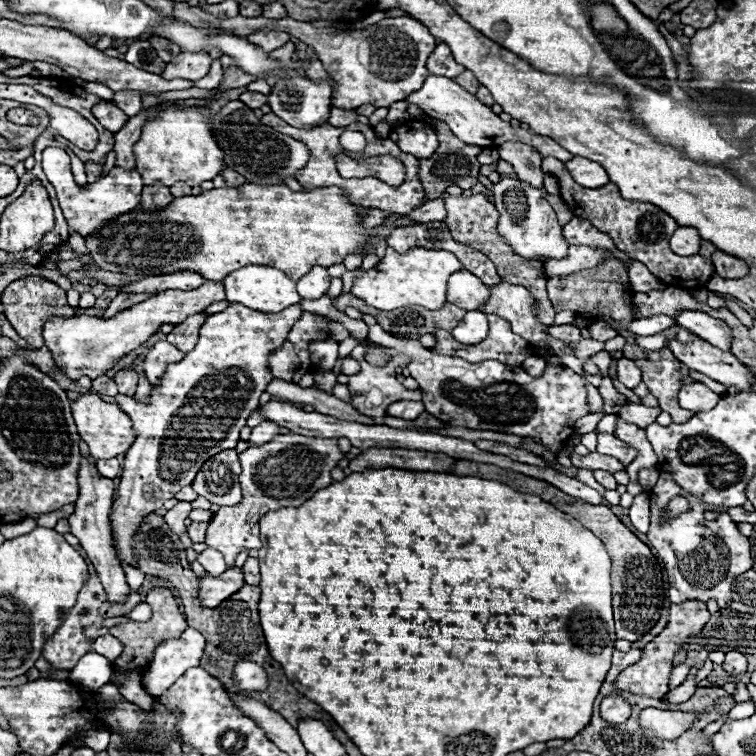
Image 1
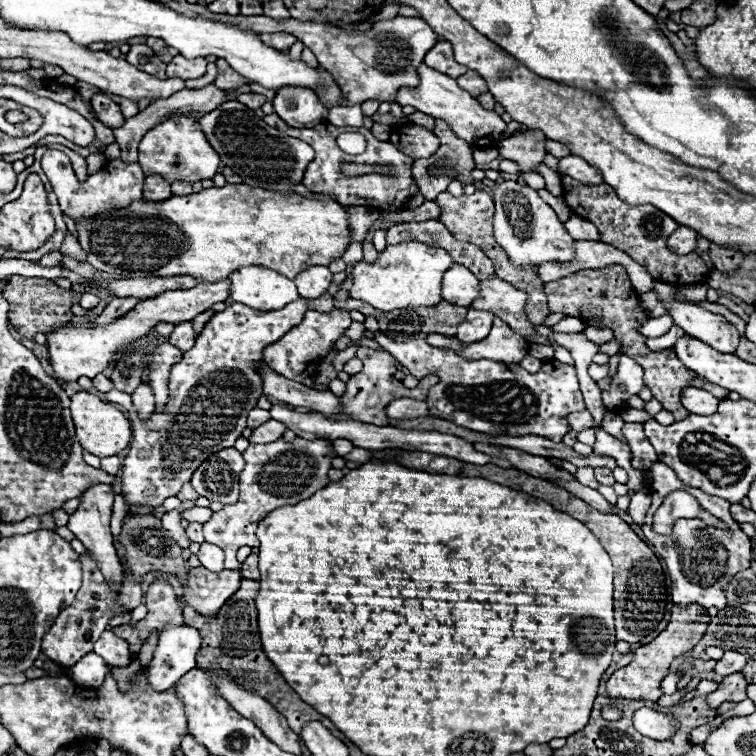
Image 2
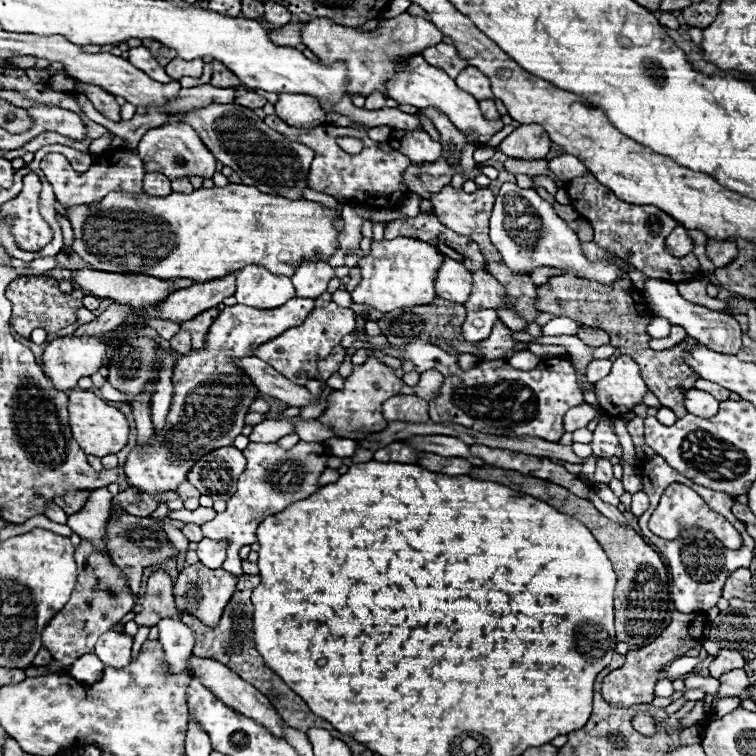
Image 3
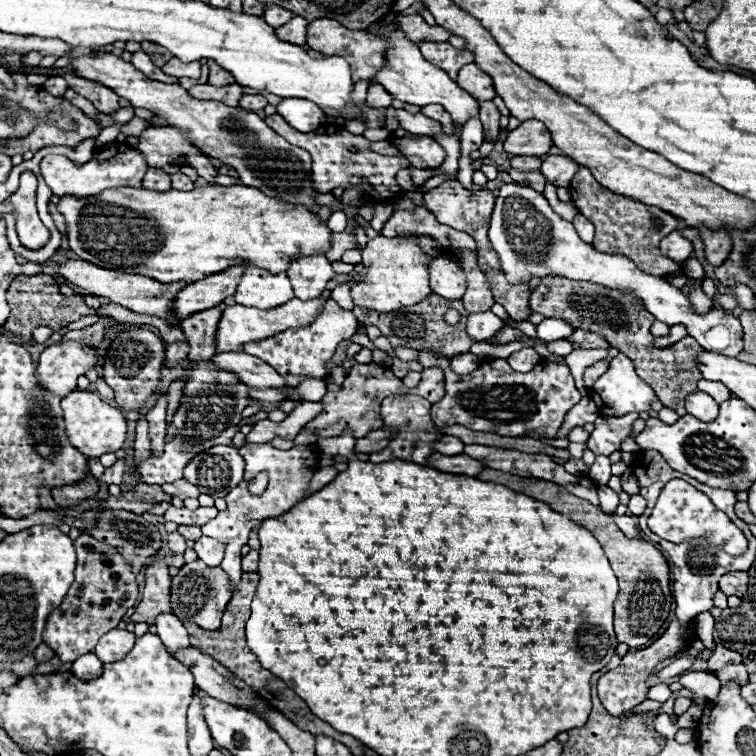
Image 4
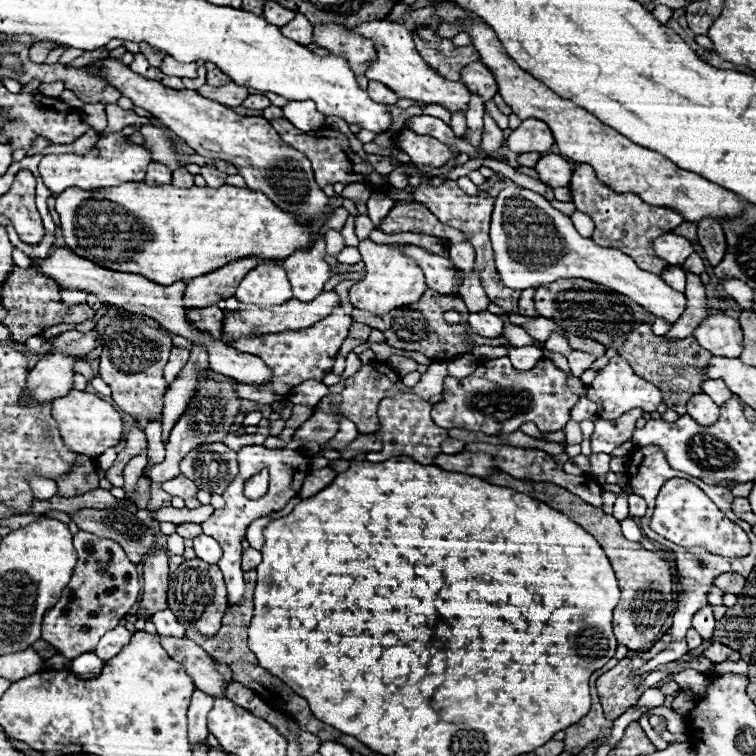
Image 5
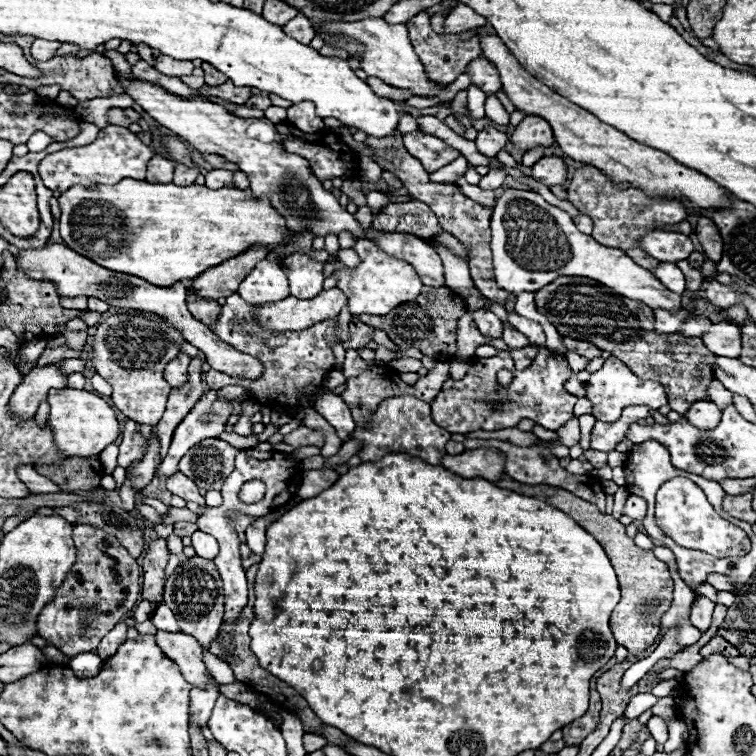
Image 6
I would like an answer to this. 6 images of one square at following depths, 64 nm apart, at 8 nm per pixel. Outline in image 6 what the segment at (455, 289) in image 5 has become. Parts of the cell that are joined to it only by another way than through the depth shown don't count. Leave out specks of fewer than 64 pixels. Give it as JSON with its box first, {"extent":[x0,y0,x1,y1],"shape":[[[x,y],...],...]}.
{"extent":[362,228,446,288],"shape":[[[372,228],[362,238],[372,240],[384,252],[412,264],[426,286],[440,288],[446,284],[444,266],[442,266],[440,256],[434,252],[434,248],[430,244],[420,240],[418,236],[400,234],[400,232],[380,232],[380,230]]]}

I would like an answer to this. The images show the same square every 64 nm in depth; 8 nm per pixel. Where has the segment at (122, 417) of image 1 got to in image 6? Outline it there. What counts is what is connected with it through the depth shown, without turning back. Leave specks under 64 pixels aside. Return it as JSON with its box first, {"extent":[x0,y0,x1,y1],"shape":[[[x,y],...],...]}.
{"extent":[48,390,120,456],"shape":[[[52,390],[48,396],[50,404],[50,416],[48,422],[52,426],[52,434],[56,440],[56,446],[66,456],[98,456],[108,444],[114,444],[114,440],[120,434],[120,422],[116,418],[116,412],[112,406],[108,406],[100,396],[86,392],[86,390]]]}

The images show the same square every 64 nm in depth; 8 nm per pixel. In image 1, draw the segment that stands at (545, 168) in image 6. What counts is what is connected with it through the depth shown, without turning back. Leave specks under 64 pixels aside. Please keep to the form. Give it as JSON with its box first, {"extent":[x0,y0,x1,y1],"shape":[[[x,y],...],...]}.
{"extent":[566,156,610,188],"shape":[[[574,156],[570,162],[566,162],[566,168],[570,170],[572,178],[584,188],[600,188],[610,182],[608,172],[600,164],[592,162],[588,158]]]}

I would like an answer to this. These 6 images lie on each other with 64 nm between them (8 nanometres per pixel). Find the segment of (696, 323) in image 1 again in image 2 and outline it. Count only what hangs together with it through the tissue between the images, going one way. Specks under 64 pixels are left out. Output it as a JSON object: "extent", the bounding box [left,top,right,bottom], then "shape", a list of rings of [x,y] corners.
{"extent":[654,284,740,352],"shape":[[[654,284],[654,292],[666,304],[668,314],[674,318],[674,324],[680,326],[686,334],[710,344],[718,352],[734,352],[740,340],[740,334],[724,316],[712,314],[700,306],[684,304],[674,300],[676,286],[672,284]]]}

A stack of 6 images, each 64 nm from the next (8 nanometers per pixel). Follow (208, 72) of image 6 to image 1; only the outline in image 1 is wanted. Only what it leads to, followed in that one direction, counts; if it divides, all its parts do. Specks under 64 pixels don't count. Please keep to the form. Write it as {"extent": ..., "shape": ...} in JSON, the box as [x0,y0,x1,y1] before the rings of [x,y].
{"extent":[220,56,258,90],"shape":[[[222,56],[220,58],[222,66],[224,66],[224,82],[220,84],[222,90],[230,90],[230,88],[240,88],[240,86],[248,86],[250,82],[258,80],[258,76],[248,76],[242,68],[236,68],[236,62],[230,56]]]}

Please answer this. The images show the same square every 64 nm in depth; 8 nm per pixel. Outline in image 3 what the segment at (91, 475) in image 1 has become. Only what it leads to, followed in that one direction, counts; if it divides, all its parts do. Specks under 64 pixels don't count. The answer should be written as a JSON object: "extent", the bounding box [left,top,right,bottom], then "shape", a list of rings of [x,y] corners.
{"extent":[68,486,112,552],"shape":[[[106,486],[96,488],[90,492],[82,510],[68,518],[68,526],[76,532],[82,540],[92,540],[100,552],[108,552],[106,546],[106,522],[112,510],[112,494]]]}

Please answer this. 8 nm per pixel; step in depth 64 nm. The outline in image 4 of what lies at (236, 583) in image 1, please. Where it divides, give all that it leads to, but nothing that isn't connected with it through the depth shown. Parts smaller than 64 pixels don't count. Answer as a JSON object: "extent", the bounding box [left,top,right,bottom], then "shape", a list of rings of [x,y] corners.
{"extent":[172,560,232,630],"shape":[[[202,560],[184,564],[178,574],[172,578],[172,612],[180,620],[192,620],[200,624],[204,630],[218,630],[220,618],[232,598],[232,584],[228,580],[228,574],[218,568],[208,568]]]}

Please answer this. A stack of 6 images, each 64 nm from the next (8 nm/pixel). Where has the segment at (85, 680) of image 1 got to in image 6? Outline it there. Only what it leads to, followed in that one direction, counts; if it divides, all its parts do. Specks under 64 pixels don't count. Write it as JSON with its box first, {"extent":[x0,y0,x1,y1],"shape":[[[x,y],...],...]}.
{"extent":[70,652,104,678],"shape":[[[84,652],[78,656],[72,656],[70,660],[70,668],[78,678],[92,678],[100,672],[104,660],[92,652]]]}

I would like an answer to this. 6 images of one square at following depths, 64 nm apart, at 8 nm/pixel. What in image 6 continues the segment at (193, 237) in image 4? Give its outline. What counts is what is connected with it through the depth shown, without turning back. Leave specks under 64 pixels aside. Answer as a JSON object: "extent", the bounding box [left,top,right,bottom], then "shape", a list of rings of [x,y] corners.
{"extent":[58,178,296,286],"shape":[[[126,178],[126,180],[120,180],[118,184],[114,186],[102,186],[102,184],[96,184],[96,186],[90,186],[90,188],[84,188],[84,186],[72,186],[68,188],[60,198],[58,198],[58,204],[60,204],[60,234],[66,242],[68,248],[72,248],[74,252],[94,260],[96,264],[112,270],[112,272],[122,272],[122,274],[130,274],[130,276],[138,276],[138,278],[144,278],[148,280],[150,284],[156,284],[156,286],[172,286],[174,282],[180,282],[180,280],[194,280],[196,276],[200,276],[202,272],[206,272],[208,268],[212,266],[218,266],[222,264],[224,260],[230,260],[232,256],[248,250],[250,246],[264,246],[268,252],[272,252],[274,248],[278,246],[288,246],[292,242],[292,238],[296,236],[290,228],[286,228],[286,220],[282,216],[278,216],[278,212],[272,208],[270,200],[268,198],[254,198],[254,196],[246,196],[244,190],[240,188],[218,188],[218,190],[210,190],[206,186],[198,186],[198,184],[190,184],[190,186],[176,186],[176,184],[148,184],[146,180],[132,180],[132,178]]]}

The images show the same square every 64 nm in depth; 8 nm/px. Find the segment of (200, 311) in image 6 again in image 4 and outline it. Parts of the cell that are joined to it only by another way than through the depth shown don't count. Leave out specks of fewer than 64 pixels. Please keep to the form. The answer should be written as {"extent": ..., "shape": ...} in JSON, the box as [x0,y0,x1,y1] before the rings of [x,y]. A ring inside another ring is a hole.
{"extent":[168,308,220,422],"shape":[[[210,308],[204,312],[196,312],[180,322],[180,328],[190,342],[188,360],[208,360],[214,354],[214,334],[220,316],[220,308]],[[180,378],[180,380],[174,380],[174,382],[170,384],[170,390],[168,390],[168,422],[172,420],[172,416],[174,416],[176,408],[178,408],[178,404],[180,404],[182,384],[184,384],[182,378]]]}

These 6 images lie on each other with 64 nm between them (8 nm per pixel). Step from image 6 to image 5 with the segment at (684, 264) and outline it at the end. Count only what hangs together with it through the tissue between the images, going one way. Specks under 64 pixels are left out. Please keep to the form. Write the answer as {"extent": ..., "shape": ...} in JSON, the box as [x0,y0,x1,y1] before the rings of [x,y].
{"extent":[664,274,708,338],"shape":[[[688,274],[686,276],[688,282],[686,282],[686,298],[688,298],[688,306],[686,306],[686,312],[684,316],[680,318],[680,322],[672,324],[672,330],[664,336],[664,338],[680,338],[680,336],[692,336],[694,328],[700,324],[702,318],[708,316],[708,296],[706,296],[706,288],[704,284],[700,282],[700,276],[694,276],[694,274]]]}

